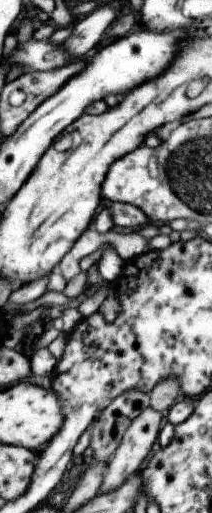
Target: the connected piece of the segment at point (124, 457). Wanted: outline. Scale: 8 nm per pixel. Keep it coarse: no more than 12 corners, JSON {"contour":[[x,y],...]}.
{"contour":[[149,406],[131,422],[106,467],[99,495],[139,472],[163,414]]}

